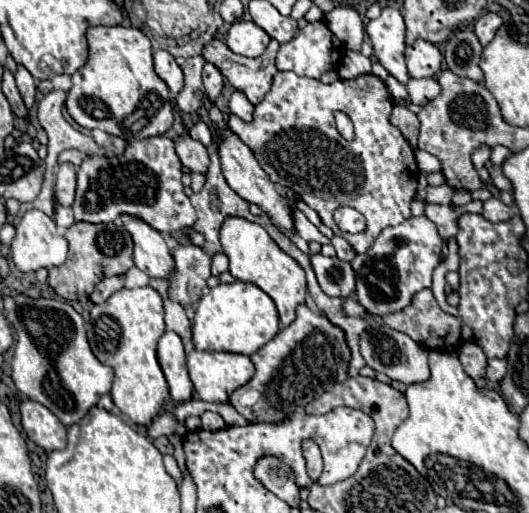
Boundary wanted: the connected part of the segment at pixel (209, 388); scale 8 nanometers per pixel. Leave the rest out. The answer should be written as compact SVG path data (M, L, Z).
M193 350L187 356L187 368L189 368L189 376L191 376L191 382L193 382L197 396L205 402L223 402L223 404L229 402L229 396L233 390L247 384L251 380L251 376L255 374L255 366L253 366L249 356L231 354L231 352L199 352L199 350Z

